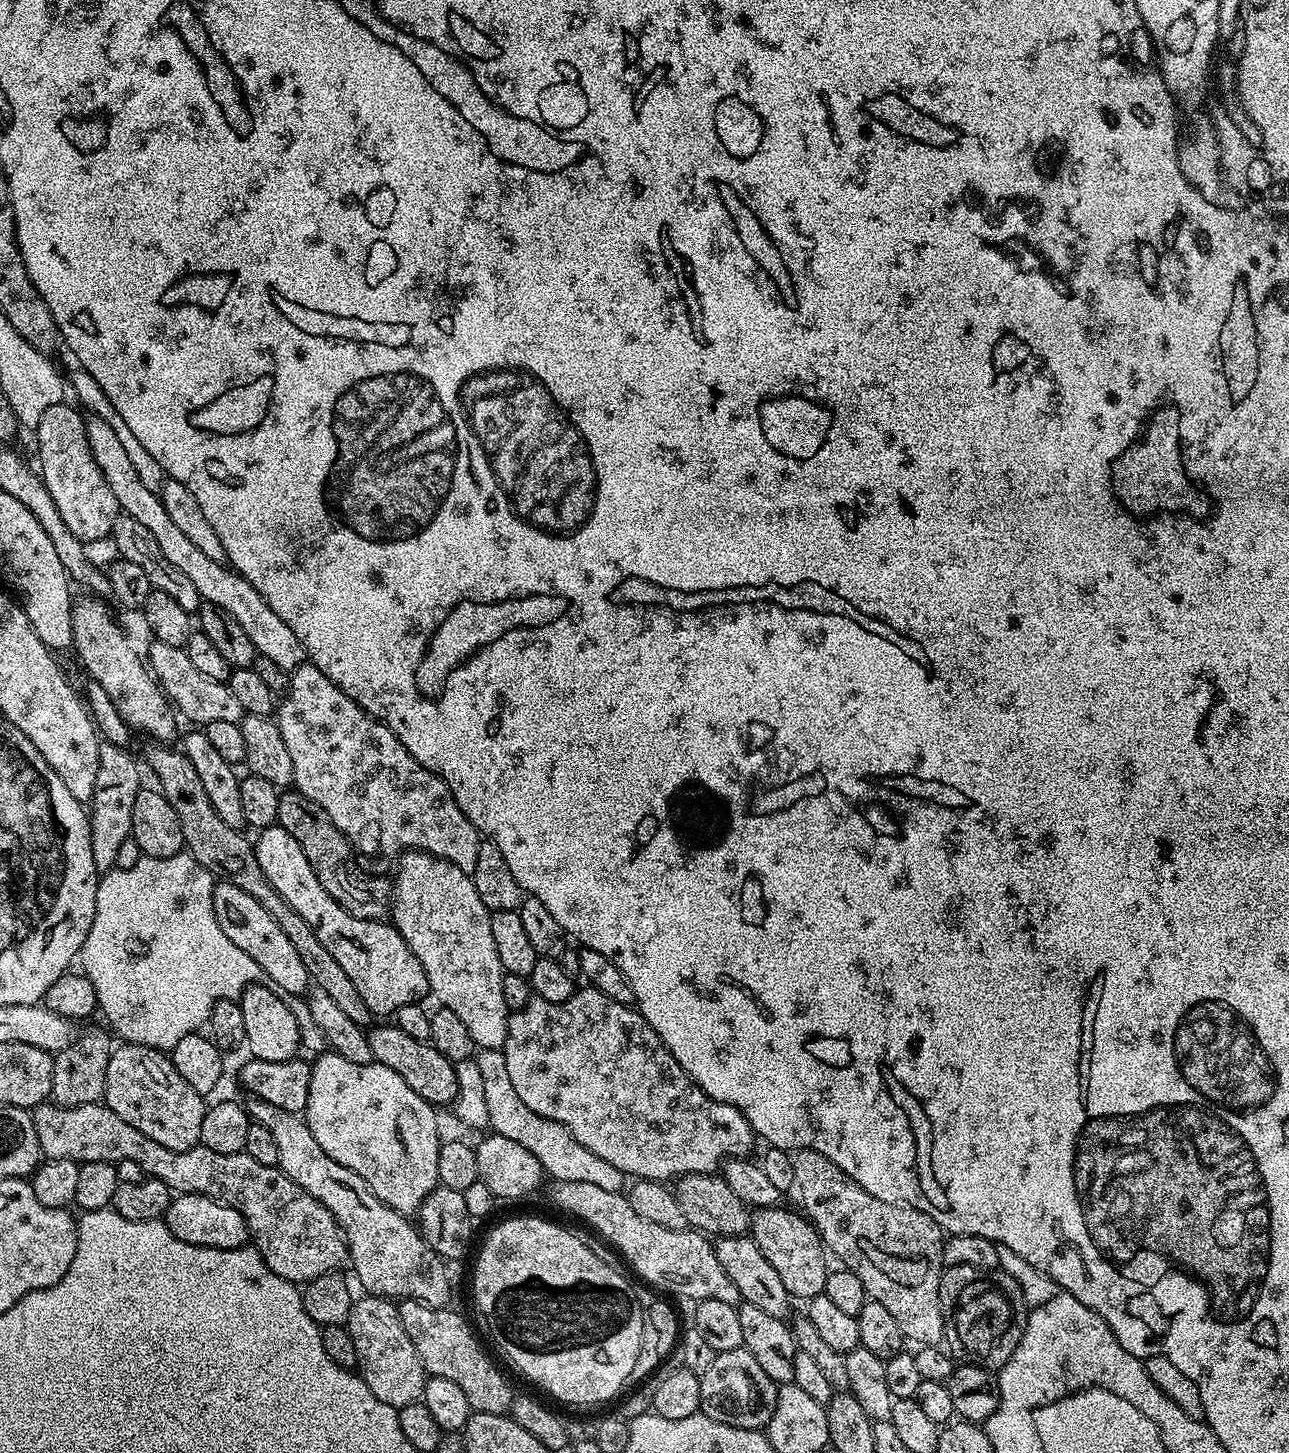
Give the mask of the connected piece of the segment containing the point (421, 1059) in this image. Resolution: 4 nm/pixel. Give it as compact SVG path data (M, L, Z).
M384 1022L381 1028L368 1032L368 1045L372 1051L373 1061L382 1066L390 1066L422 1098L433 1106L440 1104L451 1105L459 1092L458 1078L456 1077L456 1065L447 1060L431 1043L418 1038L410 1038L402 1029L396 1027L395 1023Z

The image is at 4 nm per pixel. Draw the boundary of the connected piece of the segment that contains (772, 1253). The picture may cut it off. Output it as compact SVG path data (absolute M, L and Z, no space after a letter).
M784 1207L755 1209L750 1216L750 1237L762 1250L766 1261L778 1270L789 1295L797 1301L807 1302L823 1293L830 1265L824 1261L826 1249L811 1220L799 1211L791 1212Z

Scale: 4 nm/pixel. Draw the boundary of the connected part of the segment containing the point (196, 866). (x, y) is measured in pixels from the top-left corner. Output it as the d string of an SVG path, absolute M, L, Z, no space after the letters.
M187 851L170 858L141 855L130 870L115 867L99 877L94 922L86 934L86 942L80 947L78 964L94 986L99 1011L104 1011L108 1019L107 1027L116 1036L120 1035L121 1041L170 1050L182 1038L207 1025L212 1007L218 1001L239 1001L249 986L261 983L258 962L254 962L246 950L238 950L238 946L222 934L222 926L218 926L218 918L214 918L213 883L212 873Z

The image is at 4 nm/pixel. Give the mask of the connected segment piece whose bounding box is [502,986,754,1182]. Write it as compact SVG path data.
M581 987L566 1002L546 1002L534 998L529 1004L522 1006L522 1010L511 1013L508 1017L506 1042L502 1051L506 1058L506 1071L510 1074L510 1082L513 1084L515 1092L518 1093L518 1098L522 1098L522 1102L526 1102L526 1106L530 1106L530 1110L534 1110L534 1114L542 1114L542 1118L550 1118L554 1122L566 1126L570 1130L570 1134L574 1134L578 1143L586 1146L586 1150L590 1150L595 1156L602 1158L602 1162L606 1162L609 1169L617 1168L618 1171L625 1172L628 1178L672 1182L681 1176L695 1172L715 1173L726 1158L747 1157L748 1151L752 1148L754 1133L750 1122L746 1122L744 1115L734 1106L723 1104L707 1096L689 1078L686 1070L682 1070L682 1066L678 1066L674 1054L670 1054L670 1050L664 1045L662 1038L658 1038L656 1031L647 1024L635 1007L614 1002L596 988Z

